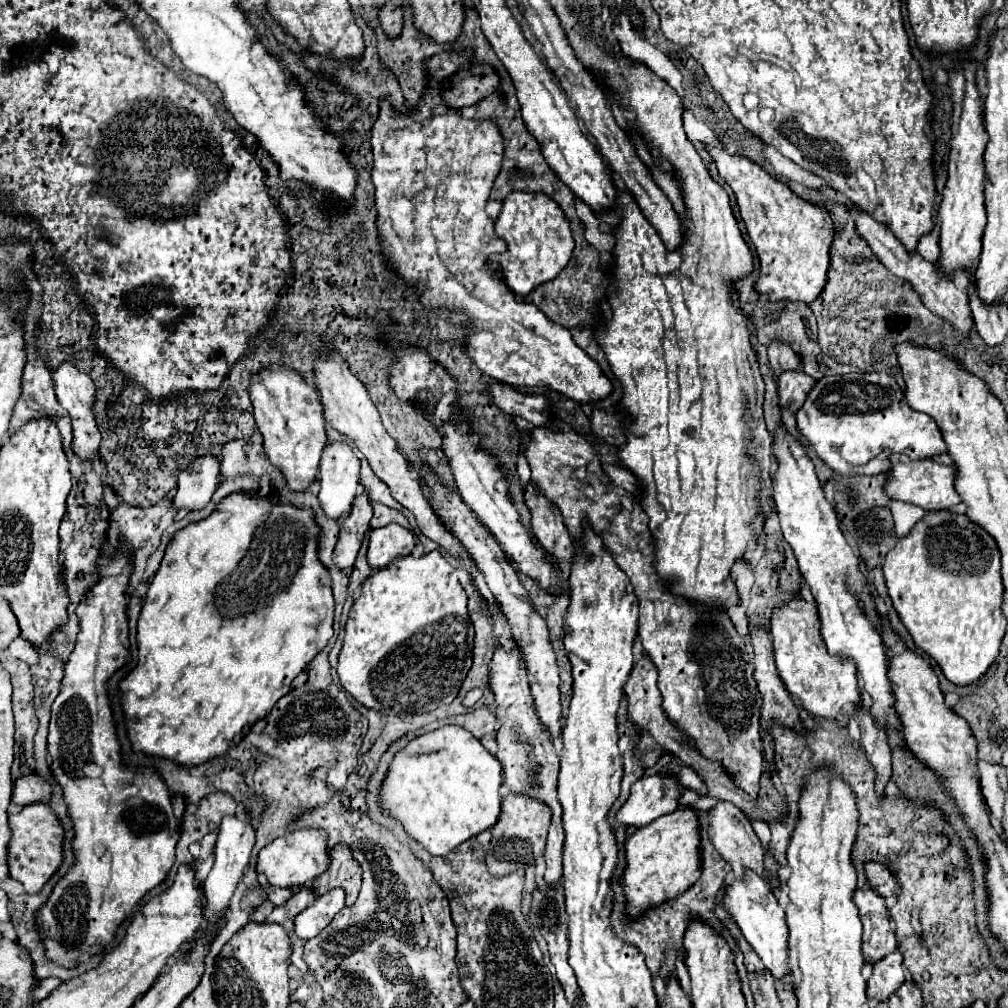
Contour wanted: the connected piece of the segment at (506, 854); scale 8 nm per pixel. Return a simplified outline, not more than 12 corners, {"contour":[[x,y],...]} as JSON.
{"contour":[[509,792],[487,868],[505,876],[543,854],[551,810]]}

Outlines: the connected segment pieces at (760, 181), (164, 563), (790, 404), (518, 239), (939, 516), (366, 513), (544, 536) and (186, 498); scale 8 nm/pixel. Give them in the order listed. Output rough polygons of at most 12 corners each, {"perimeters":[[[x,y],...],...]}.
{"perimeters":[[[705,148],[735,192],[771,302],[821,294],[835,232],[747,156]],[[313,510],[181,528],[121,682],[135,750],[225,754],[333,636]],[[801,370],[779,376],[779,404],[797,412],[815,380]],[[511,192],[493,256],[527,296],[573,252],[569,220],[543,192]],[[927,512],[883,572],[913,642],[953,684],[999,654],[1001,556]],[[365,490],[343,518],[333,552],[337,566],[351,572],[373,508]],[[533,482],[525,488],[539,544],[561,566],[575,546],[553,506]],[[195,458],[179,476],[173,504],[203,508],[219,486],[219,458]]]}

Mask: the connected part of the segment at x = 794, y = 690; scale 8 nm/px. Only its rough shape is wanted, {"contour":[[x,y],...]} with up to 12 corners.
{"contour":[[815,602],[775,606],[775,664],[811,714],[847,724],[853,660],[827,652]]}

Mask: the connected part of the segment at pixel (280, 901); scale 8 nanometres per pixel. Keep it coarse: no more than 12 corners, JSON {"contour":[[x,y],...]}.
{"contour":[[269,886],[267,898],[275,906],[291,898],[291,890]]}

